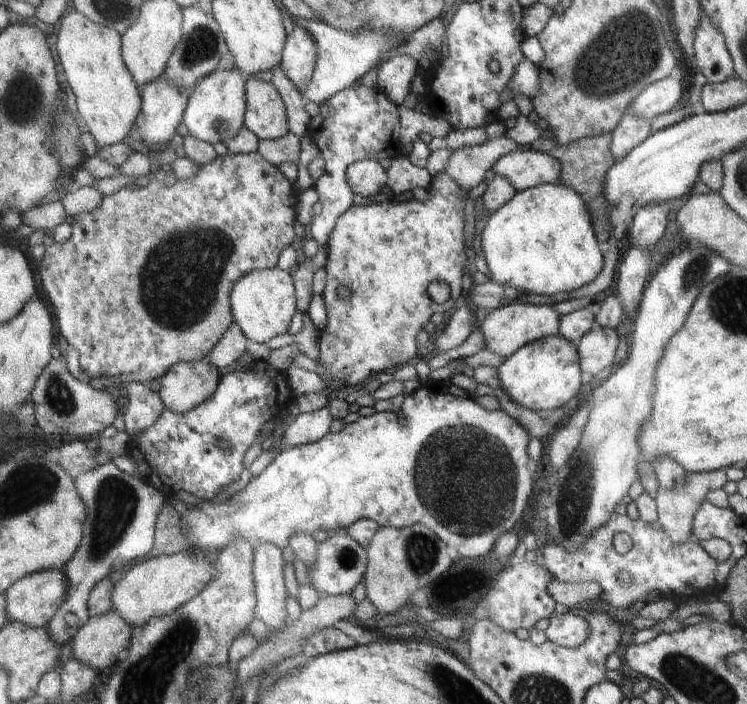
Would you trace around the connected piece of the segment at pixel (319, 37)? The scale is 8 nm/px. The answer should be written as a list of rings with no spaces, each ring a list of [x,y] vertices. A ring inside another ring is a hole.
[[[290,15],[290,19],[295,27],[303,26],[305,32],[309,32],[311,38],[315,40],[317,62],[313,80],[298,89],[308,101],[319,105],[327,102],[329,98],[333,98],[338,92],[359,84],[359,78],[369,74],[375,68],[375,64],[379,64],[382,59],[385,61],[392,55],[395,48],[403,45],[402,40],[397,40],[395,36],[387,36],[377,30],[360,28],[357,32],[343,32],[343,30],[337,30],[321,21],[303,20],[299,16],[292,15]]]

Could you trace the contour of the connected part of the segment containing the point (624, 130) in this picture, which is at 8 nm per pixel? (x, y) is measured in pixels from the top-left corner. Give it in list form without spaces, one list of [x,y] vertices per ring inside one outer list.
[[[622,114],[619,124],[611,132],[609,154],[623,158],[632,148],[641,144],[651,134],[649,121],[633,114]]]

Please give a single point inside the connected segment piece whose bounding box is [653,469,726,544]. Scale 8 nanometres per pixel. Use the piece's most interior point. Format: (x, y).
(675, 508)

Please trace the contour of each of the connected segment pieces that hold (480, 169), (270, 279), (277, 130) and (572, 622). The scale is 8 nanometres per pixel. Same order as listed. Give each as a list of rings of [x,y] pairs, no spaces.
[[[505,136],[487,139],[479,146],[461,148],[451,153],[445,166],[445,174],[449,174],[461,188],[469,188],[469,192],[480,192],[482,182],[489,172],[494,173],[493,166],[497,160],[516,151],[517,144]]]
[[[281,268],[255,270],[243,276],[232,292],[234,320],[241,326],[249,341],[267,343],[271,338],[285,334],[297,312],[297,291],[294,276]]]
[[[248,76],[245,126],[260,139],[277,140],[289,133],[289,115],[281,93],[271,82]]]
[[[567,611],[565,614],[553,614],[548,618],[544,635],[554,645],[568,649],[579,648],[589,636],[589,626],[581,616]]]

